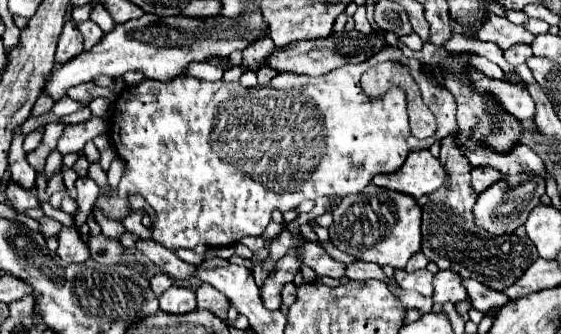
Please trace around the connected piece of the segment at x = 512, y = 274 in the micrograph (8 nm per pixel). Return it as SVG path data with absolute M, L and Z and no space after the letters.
M449 135L447 139L441 141L439 161L447 173L447 183L435 193L427 195L427 203L421 207L423 211L421 251L441 271L451 269L453 273L459 273L463 279L477 279L479 283L495 291L507 289L507 285L513 285L521 277L521 273L525 273L539 259L533 241L517 235L495 237L475 227L471 209L477 201L477 195L471 189L471 175L469 175L471 165L465 153L457 147L455 135Z

